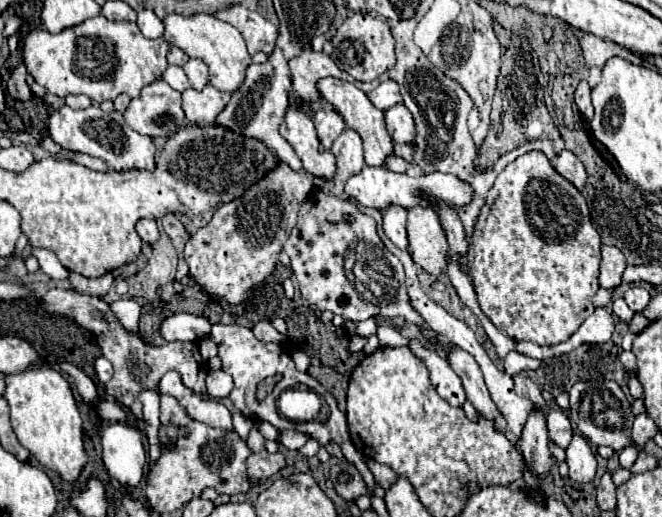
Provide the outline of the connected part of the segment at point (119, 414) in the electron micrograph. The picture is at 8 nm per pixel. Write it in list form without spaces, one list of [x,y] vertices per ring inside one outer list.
[[[106,398],[98,404],[98,412],[104,420],[110,420],[110,422],[126,422],[126,412],[122,410],[122,406],[112,400],[112,398]]]

